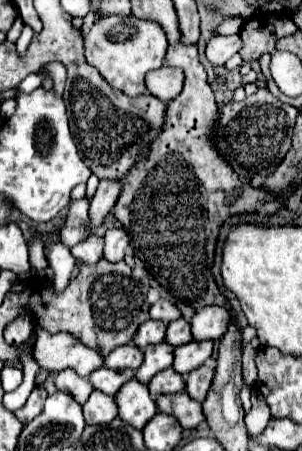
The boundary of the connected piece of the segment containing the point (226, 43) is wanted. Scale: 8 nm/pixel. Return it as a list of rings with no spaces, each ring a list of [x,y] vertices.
[[[235,33],[235,35],[217,35],[213,37],[209,43],[207,43],[207,59],[217,65],[217,67],[223,67],[227,63],[229,57],[233,57],[235,53],[239,53],[239,49],[243,47],[243,41],[241,37]]]

